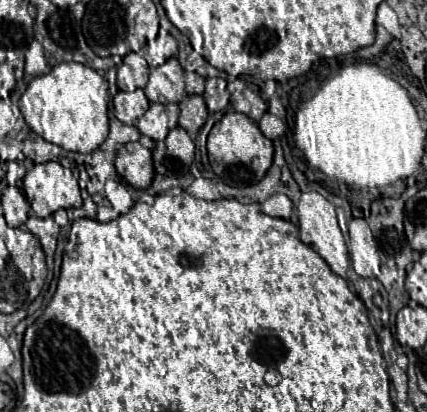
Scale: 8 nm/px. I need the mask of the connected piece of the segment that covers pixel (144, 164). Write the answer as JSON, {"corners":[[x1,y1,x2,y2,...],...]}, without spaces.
{"corners":[[126,143,116,153,116,171,118,175,134,189,146,191,154,179,154,165,150,149,136,143]]}

